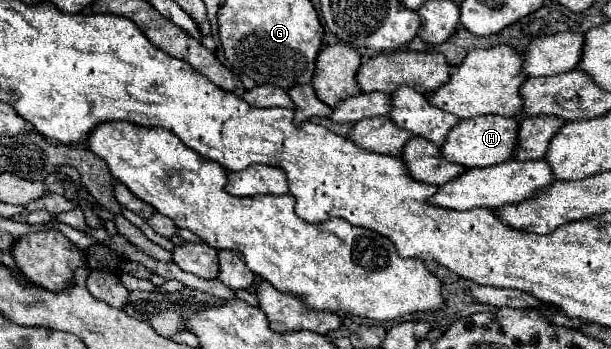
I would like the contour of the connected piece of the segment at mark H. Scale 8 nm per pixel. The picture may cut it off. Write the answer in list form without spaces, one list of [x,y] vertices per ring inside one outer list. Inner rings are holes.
[[[474,116],[468,120],[460,120],[446,136],[446,142],[440,146],[442,156],[448,162],[466,166],[466,168],[484,168],[492,164],[500,164],[510,160],[512,146],[516,146],[516,118],[506,116]]]

